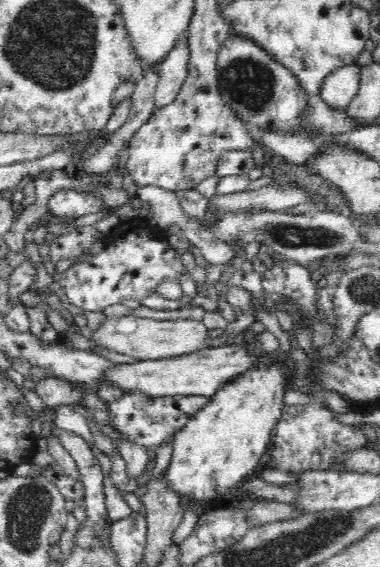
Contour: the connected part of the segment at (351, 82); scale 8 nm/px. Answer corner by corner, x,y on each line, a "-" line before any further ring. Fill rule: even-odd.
358,63
337,68
326,76
320,98
333,109
345,110
358,94
361,78
362,66

